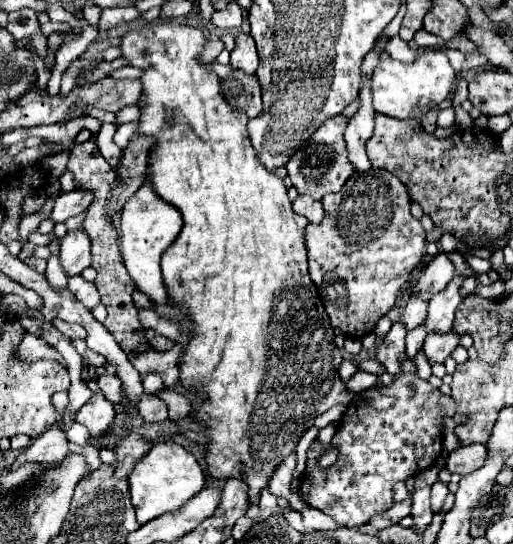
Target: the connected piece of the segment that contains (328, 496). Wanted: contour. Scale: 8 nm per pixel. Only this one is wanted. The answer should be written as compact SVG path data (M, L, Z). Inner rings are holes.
M395 374L389 386L373 386L353 396L347 406L347 412L341 418L341 424L331 442L311 442L309 446L309 460L307 468L301 476L299 494L303 502L323 514L331 516L337 526L345 528L359 528L365 524L373 514L385 512L393 506L393 486L397 482L405 482L411 476L417 476L421 470L433 466L443 452L443 432L441 424L443 418L453 418L457 412L457 404L451 396L443 396L437 388L433 388L427 380L421 380L417 374ZM329 448L339 450L339 458L333 466L321 468L319 458Z

